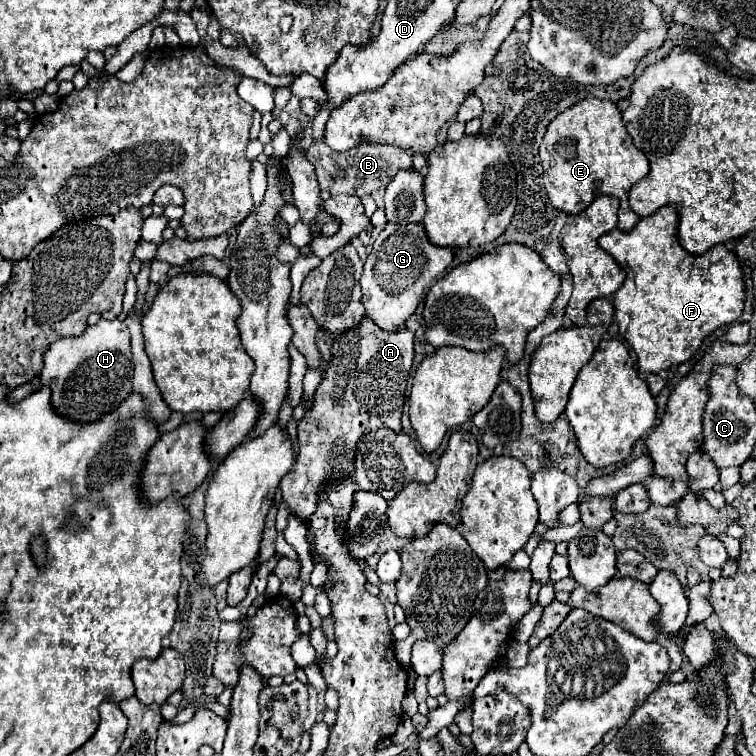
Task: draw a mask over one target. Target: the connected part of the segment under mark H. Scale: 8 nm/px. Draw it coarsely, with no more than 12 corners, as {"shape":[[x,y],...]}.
{"shape":[[100,318],[44,354],[56,412],[88,422],[132,392],[126,324]]}

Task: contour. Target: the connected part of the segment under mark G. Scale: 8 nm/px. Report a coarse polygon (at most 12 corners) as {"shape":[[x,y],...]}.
{"shape":[[386,224],[364,262],[366,314],[400,330],[452,248]]}

